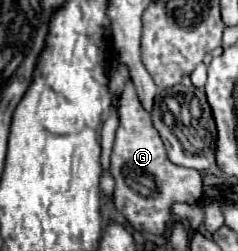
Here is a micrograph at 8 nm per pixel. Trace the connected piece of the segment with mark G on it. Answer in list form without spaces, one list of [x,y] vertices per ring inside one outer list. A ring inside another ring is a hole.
[[[127,82],[125,90],[123,90],[123,98],[119,102],[115,102],[119,106],[119,128],[117,128],[117,140],[113,146],[113,154],[111,154],[111,174],[115,178],[115,206],[117,210],[131,222],[131,226],[139,232],[151,232],[151,234],[165,234],[169,230],[169,226],[173,224],[173,214],[171,208],[173,204],[181,202],[181,204],[199,204],[203,198],[203,184],[201,184],[201,174],[197,170],[191,168],[183,168],[177,166],[173,162],[169,162],[167,154],[165,154],[165,146],[157,134],[157,130],[151,124],[151,116],[143,110],[135,86],[131,82]]]

